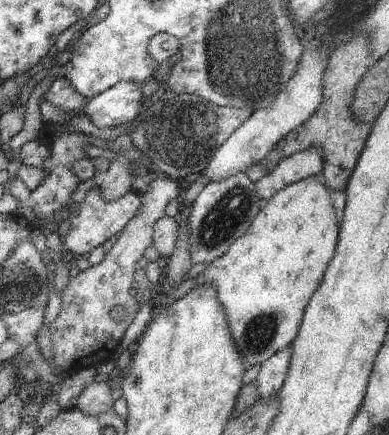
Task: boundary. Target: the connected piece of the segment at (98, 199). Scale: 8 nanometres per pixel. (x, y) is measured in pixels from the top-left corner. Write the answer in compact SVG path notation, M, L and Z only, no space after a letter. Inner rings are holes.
M93 187L87 191L85 201L74 204L68 211L68 219L62 230L65 237L65 248L78 257L86 257L96 247L103 245L105 241L123 232L129 221L135 217L141 207L141 195L130 190L117 201L105 201L101 196L99 187Z

